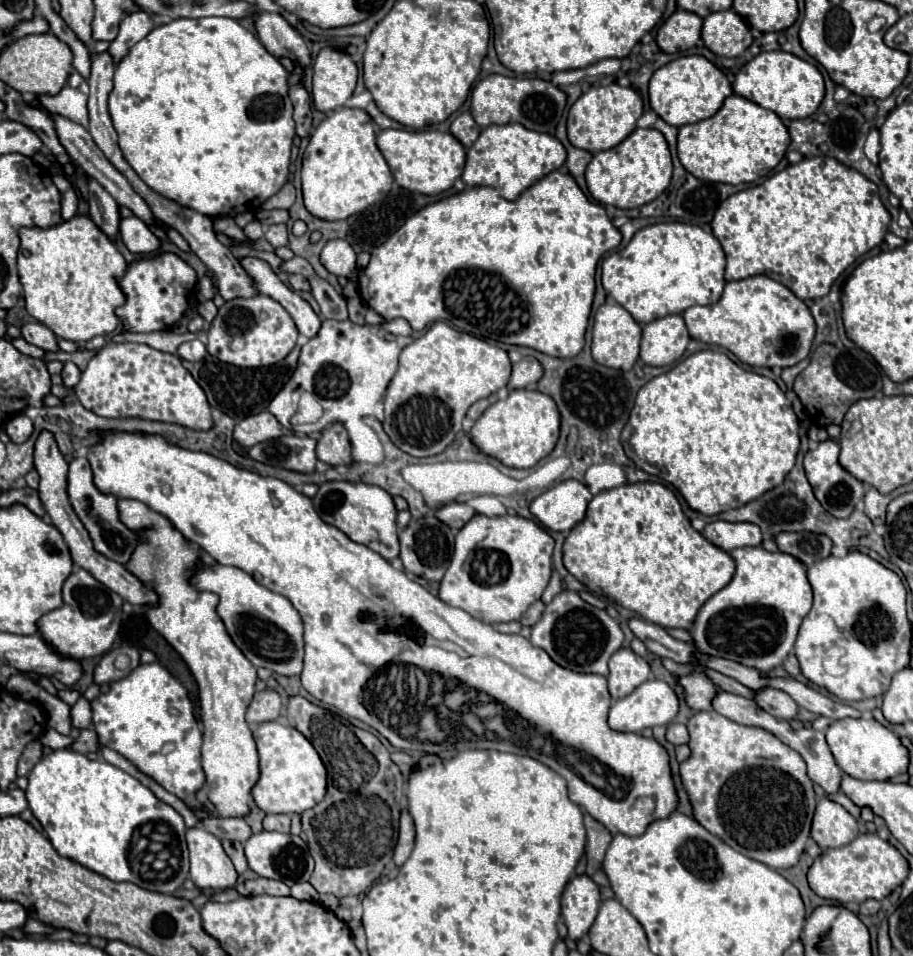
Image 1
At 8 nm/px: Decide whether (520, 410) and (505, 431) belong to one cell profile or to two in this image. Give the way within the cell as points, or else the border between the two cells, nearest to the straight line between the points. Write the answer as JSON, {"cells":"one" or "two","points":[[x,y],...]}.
{"cells":"one","points":[[517,423]]}

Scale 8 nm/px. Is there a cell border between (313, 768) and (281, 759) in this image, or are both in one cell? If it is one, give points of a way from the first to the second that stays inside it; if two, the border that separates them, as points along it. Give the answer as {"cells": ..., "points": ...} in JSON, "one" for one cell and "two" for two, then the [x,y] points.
{"cells":"one","points":[[297,764]]}

